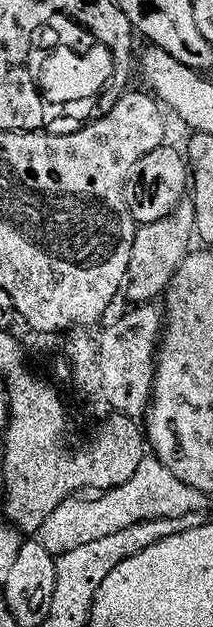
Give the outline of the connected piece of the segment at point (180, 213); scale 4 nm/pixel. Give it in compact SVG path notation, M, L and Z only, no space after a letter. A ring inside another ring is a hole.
M185 197L181 200L179 205L173 212L156 221L154 223L140 225L134 234L131 260L128 261L128 273L126 274L126 281L124 284L124 295L132 301L131 304L141 305L144 303L151 303L159 300L167 288L170 286L171 279L176 273L176 269L186 259L187 255L191 252L192 241L194 242L195 232L195 205L193 198Z

